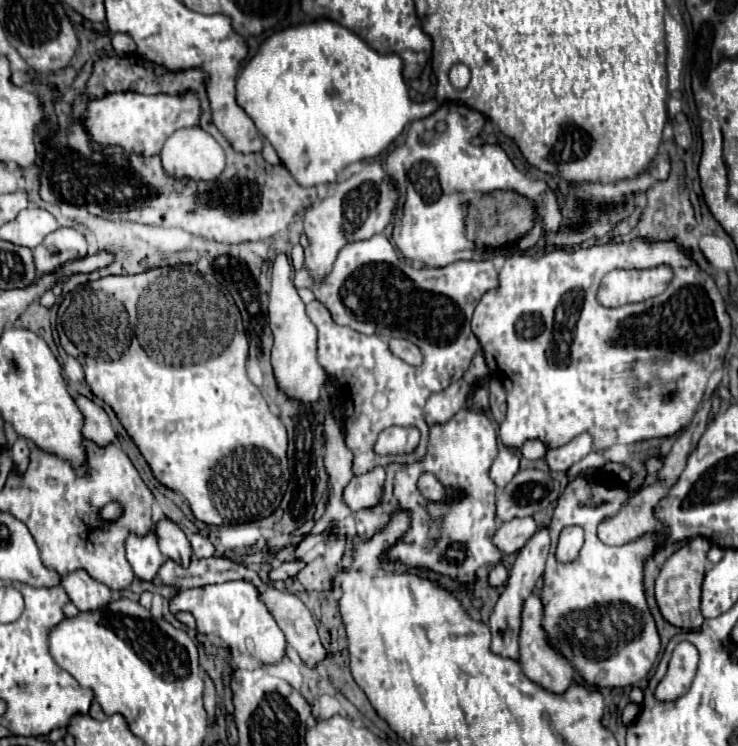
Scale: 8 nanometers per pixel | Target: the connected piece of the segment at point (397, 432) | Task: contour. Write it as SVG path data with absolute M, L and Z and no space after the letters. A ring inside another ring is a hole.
M392 426L384 432L380 432L378 442L376 442L376 452L378 454L402 454L402 452L412 452L418 446L420 432L410 426Z

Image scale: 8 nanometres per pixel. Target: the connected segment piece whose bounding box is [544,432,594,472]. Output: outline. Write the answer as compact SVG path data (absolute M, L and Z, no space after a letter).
M588 432L576 436L574 440L570 440L568 444L560 446L560 448L548 448L546 450L546 464L552 472L564 472L566 468L570 468L574 462L578 462L580 458L584 458L586 454L592 452L592 436Z

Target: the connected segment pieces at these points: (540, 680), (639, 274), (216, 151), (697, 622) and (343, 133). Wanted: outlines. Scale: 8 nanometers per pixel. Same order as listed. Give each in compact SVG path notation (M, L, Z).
M532 594L532 596L528 598L528 602L524 602L522 630L520 630L520 664L522 664L524 674L526 674L532 682L544 686L544 688L550 690L550 692L560 694L560 692L564 692L564 690L572 684L576 672L574 672L572 664L570 664L558 650L552 648L552 644L550 644L550 640L548 640L548 632L542 628L542 618L544 618L544 606L542 606L540 598Z
M662 265L646 270L614 270L601 281L597 298L604 306L622 306L654 298L672 278L672 268Z
M190 126L174 132L162 152L162 166L168 170L168 174L180 174L180 178L200 178L200 180L212 180L218 178L224 170L224 150L222 146L200 126Z
M702 536L688 540L682 548L678 548L664 564L658 580L656 580L656 602L666 622L684 630L698 630L704 622L700 614L700 592L702 578L706 572L706 554L710 550L710 542Z
M330 20L300 24L270 36L242 68L236 80L236 102L256 124L258 132L268 138L300 186L334 182L348 164L378 156L408 122L429 116L439 107L435 99L415 104L408 98L400 56L370 50L356 34Z

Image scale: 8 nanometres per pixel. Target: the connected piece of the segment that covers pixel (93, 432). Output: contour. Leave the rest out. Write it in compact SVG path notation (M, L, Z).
M76 396L76 404L84 416L82 424L82 436L96 442L98 446L106 446L108 442L116 442L116 432L112 430L108 414L96 406L86 396Z

